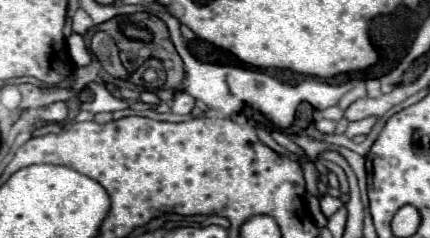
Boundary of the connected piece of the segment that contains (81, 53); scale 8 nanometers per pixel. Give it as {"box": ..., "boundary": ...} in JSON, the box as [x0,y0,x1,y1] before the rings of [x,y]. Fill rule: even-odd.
{"box":[66,34,92,67],"boundary":[[[72,34],[66,42],[68,42],[68,52],[70,52],[70,58],[75,67],[87,66],[91,62],[92,55],[82,36]]]}

